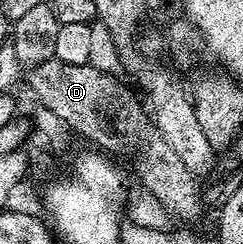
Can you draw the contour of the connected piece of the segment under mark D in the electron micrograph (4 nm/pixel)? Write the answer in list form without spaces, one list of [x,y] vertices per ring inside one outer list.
[[[56,59],[44,61],[28,70],[27,81],[29,77],[29,85],[33,88],[34,95],[38,97],[37,101],[40,106],[59,115],[60,119],[66,121],[74,134],[82,133],[83,136],[97,144],[94,146],[105,151],[114,149],[119,153],[123,149],[137,149],[137,157],[141,160],[137,165],[137,173],[141,176],[140,188],[149,192],[155,199],[159,199],[159,203],[167,210],[174,222],[191,223],[187,221],[199,220],[201,217],[202,182],[194,177],[191,171],[187,171],[187,167],[183,167],[183,159],[179,159],[179,155],[175,155],[175,150],[171,148],[169,140],[157,130],[142,98],[136,92],[133,94],[119,78],[112,77],[111,74],[104,73],[103,70],[96,69],[95,66],[96,64],[93,63],[87,65],[63,63]]]

